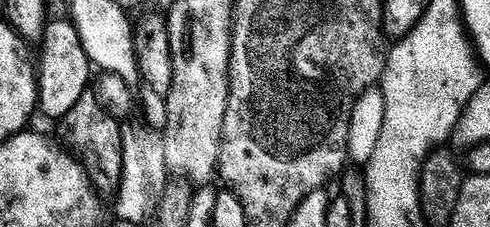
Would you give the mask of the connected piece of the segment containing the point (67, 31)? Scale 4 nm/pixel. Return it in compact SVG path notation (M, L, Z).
M51 21L43 33L44 54L38 72L38 108L43 114L54 120L65 119L88 90L88 80L92 63L79 37L76 27L71 21Z

